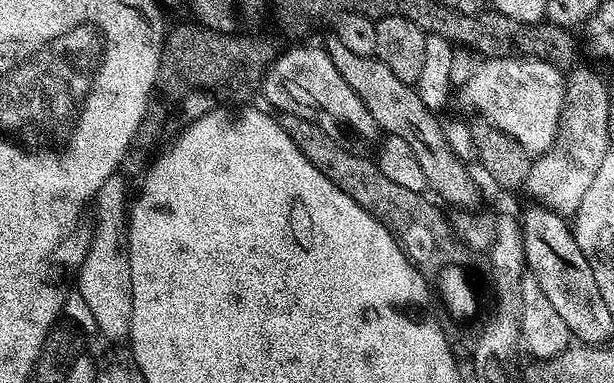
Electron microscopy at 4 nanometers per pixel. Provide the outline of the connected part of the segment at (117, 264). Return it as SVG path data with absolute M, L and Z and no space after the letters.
M114 175L109 179L105 179L100 185L93 198L93 206L95 205L95 225L91 227L91 236L87 245L89 249L83 257L83 261L79 265L77 271L77 285L75 291L85 301L85 305L89 307L91 315L93 315L95 329L104 336L103 339L111 343L119 343L128 338L129 321L130 321L130 297L128 295L128 264L126 256L123 252L123 226L125 223L125 211L127 199L125 203L125 185L119 175Z

